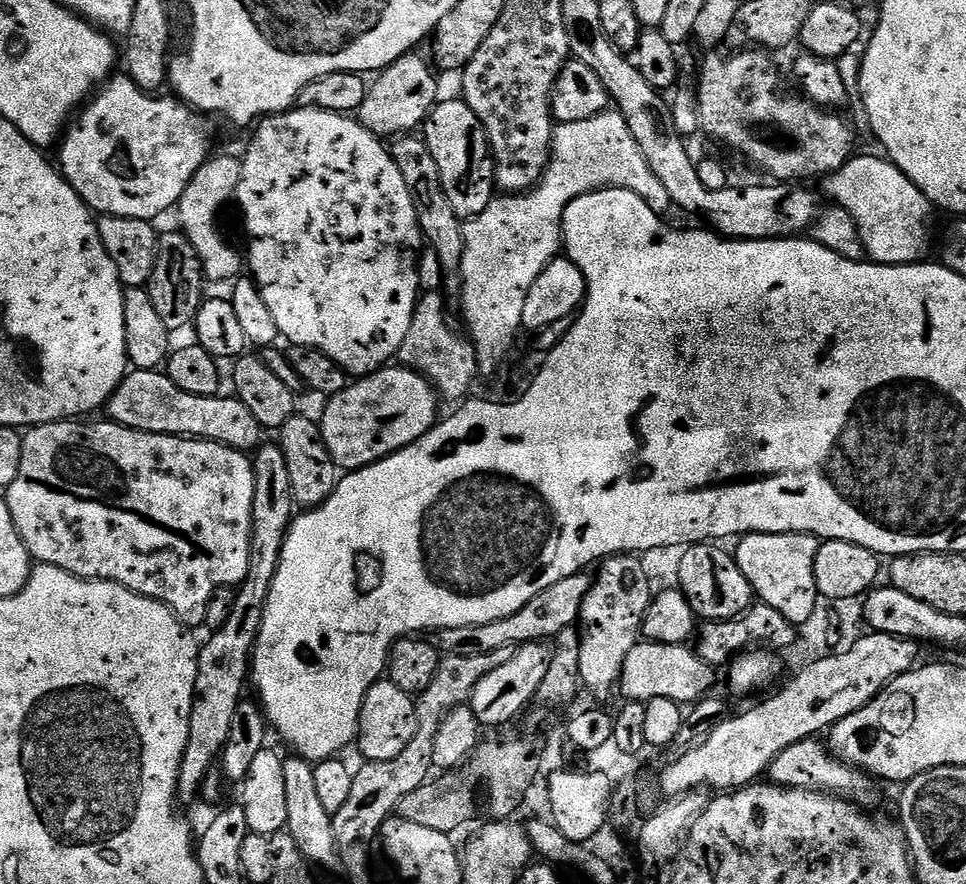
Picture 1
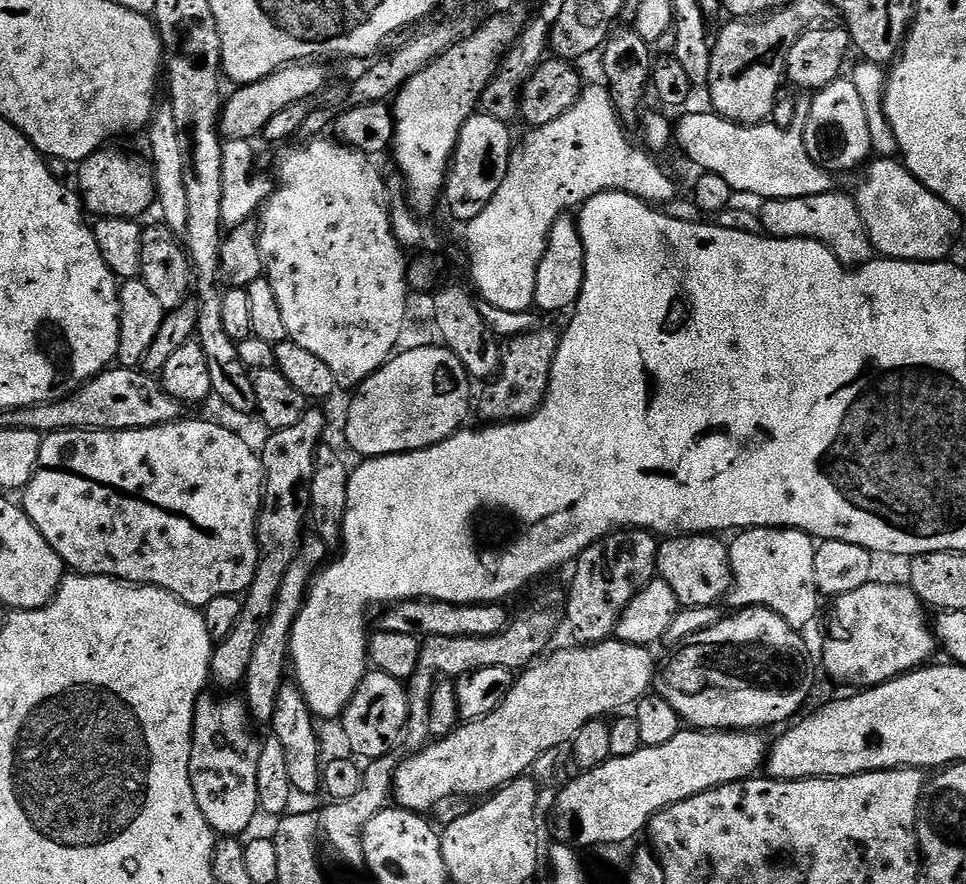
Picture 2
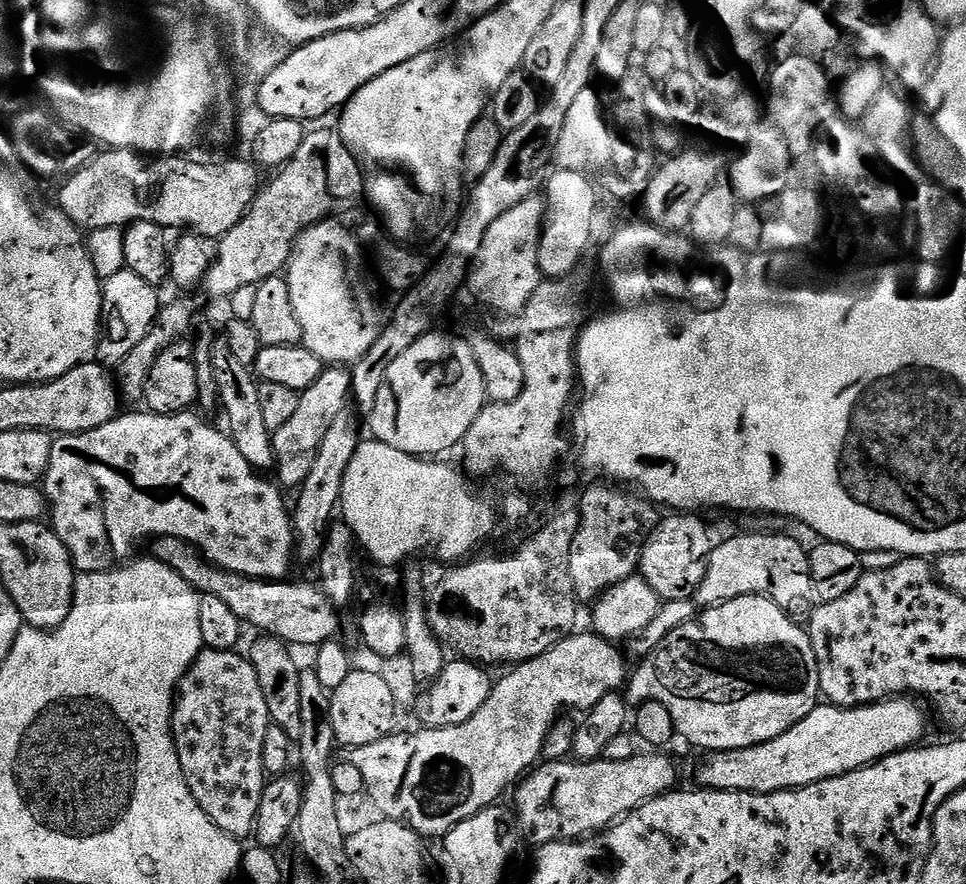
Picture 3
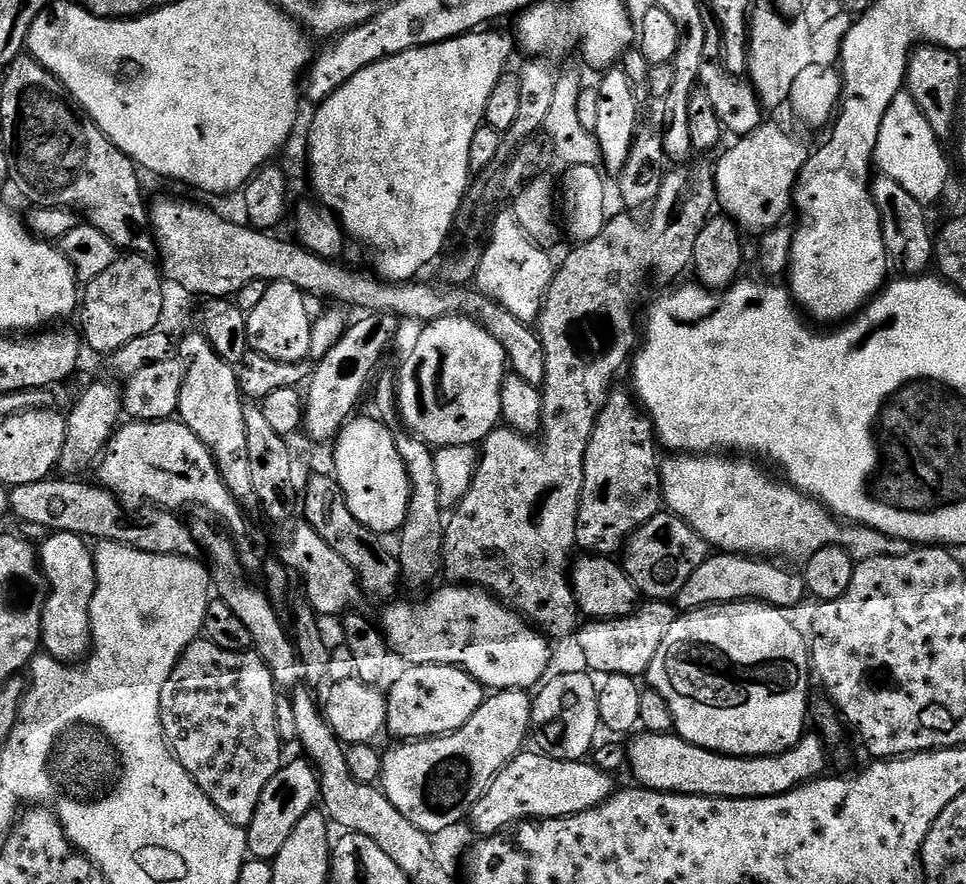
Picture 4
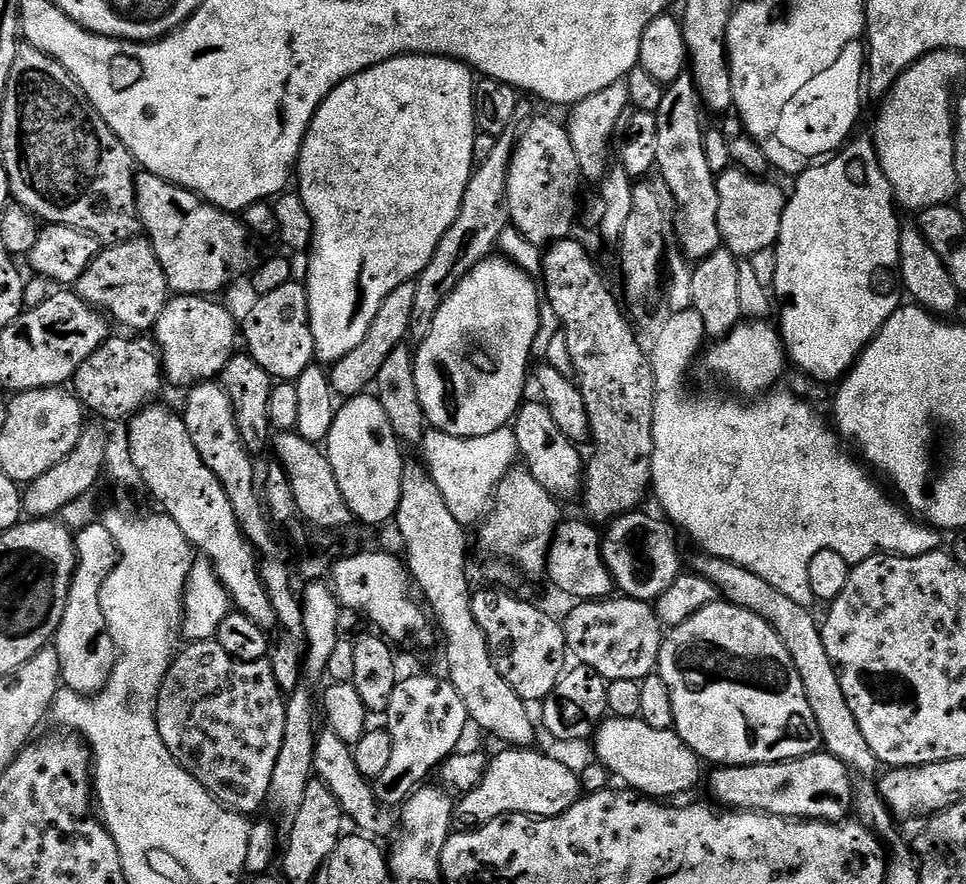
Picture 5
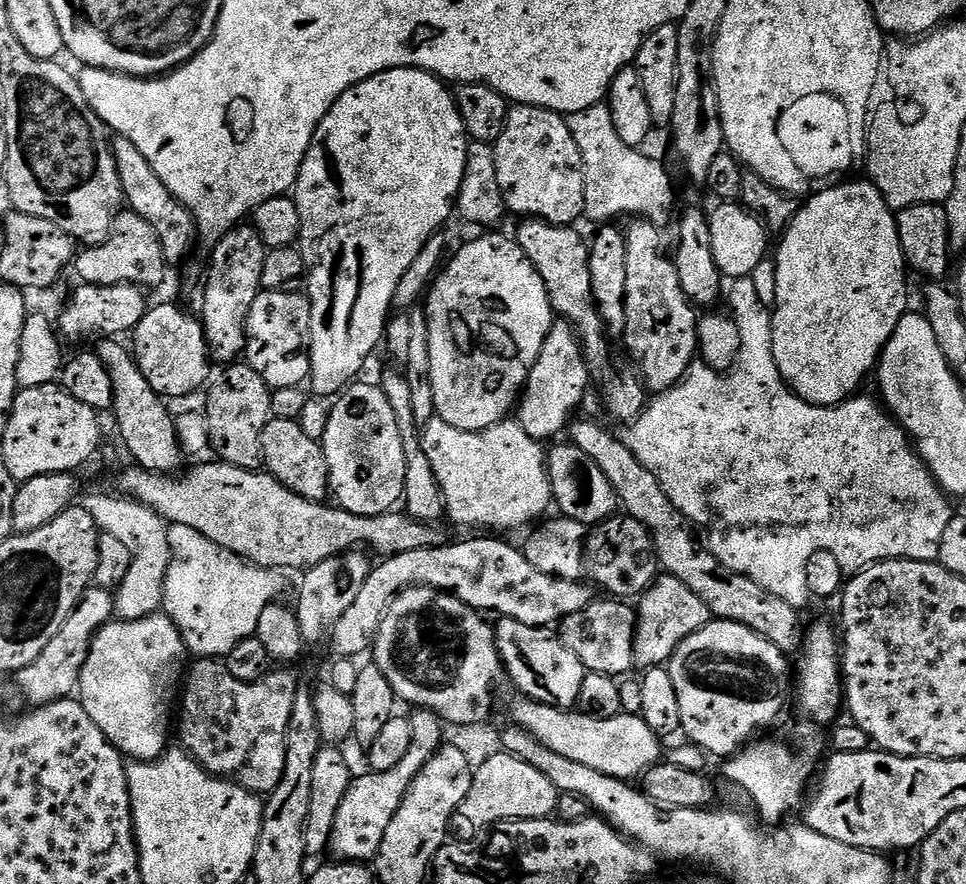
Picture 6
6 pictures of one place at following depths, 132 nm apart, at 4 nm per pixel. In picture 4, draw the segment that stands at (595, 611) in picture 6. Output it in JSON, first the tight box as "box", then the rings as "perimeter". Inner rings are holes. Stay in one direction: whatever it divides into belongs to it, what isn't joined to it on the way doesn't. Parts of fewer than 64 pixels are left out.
{"box":[574,600,677,678],"perimeter":[[[648,600],[628,616],[585,623],[574,640],[580,643],[580,652],[593,673],[602,672],[605,677],[626,675],[640,678],[647,673],[650,662],[654,662],[654,654],[658,654],[658,646],[662,646],[666,634],[670,634],[670,626],[674,626],[677,615],[677,609],[669,601]]]}

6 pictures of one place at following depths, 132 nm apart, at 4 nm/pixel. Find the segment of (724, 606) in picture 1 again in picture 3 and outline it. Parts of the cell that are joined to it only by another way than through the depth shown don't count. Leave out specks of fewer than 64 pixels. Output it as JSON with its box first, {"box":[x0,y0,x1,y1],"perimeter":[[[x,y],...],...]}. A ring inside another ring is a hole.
{"box":[638,514,714,601],"perimeter":[[[696,514],[665,515],[644,544],[638,574],[648,583],[650,590],[660,596],[661,601],[693,599],[698,586],[702,586],[702,578],[706,578],[714,539],[700,519]]]}

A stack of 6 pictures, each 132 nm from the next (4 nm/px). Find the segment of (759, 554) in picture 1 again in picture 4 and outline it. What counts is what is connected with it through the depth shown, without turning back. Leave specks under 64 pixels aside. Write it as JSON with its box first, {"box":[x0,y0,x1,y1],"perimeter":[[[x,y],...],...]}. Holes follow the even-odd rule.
{"box":[674,554,806,610],"perimeter":[[[712,554],[686,578],[686,586],[674,597],[674,604],[680,610],[695,610],[714,604],[735,604],[737,602],[759,602],[771,604],[781,610],[789,610],[806,596],[804,581],[799,575],[791,576],[779,563],[768,558],[753,558],[739,554]]]}

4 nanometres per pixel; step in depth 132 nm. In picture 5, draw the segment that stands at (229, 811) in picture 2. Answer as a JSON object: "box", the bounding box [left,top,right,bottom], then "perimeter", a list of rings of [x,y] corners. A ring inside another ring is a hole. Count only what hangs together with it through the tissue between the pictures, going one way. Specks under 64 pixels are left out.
{"box":[156,640,286,814],"perimeter":[[[217,640],[189,643],[165,674],[156,708],[156,725],[166,750],[214,799],[241,814],[253,814],[269,799],[274,778],[274,762],[282,750],[282,734],[286,734],[286,696],[274,678],[267,659],[258,662],[232,660]]]}

